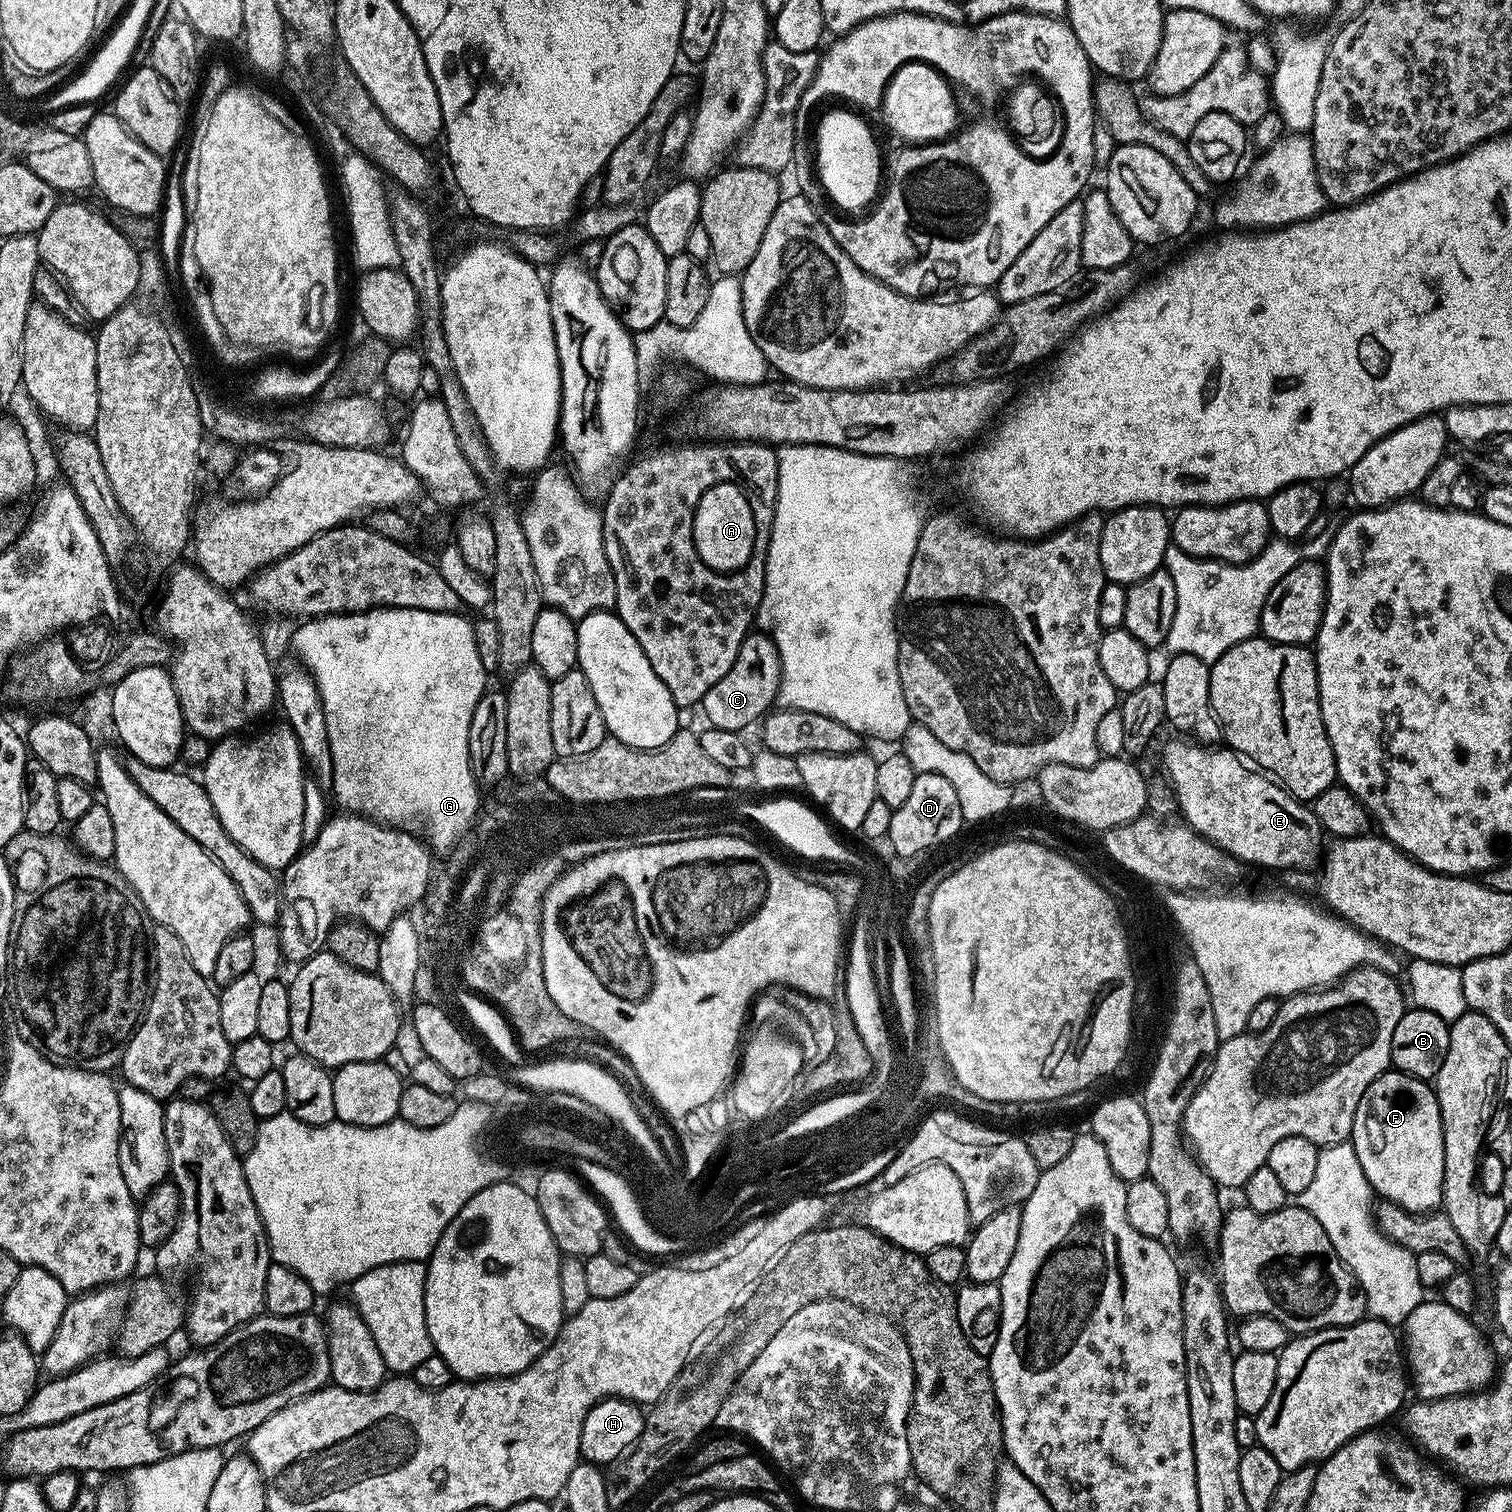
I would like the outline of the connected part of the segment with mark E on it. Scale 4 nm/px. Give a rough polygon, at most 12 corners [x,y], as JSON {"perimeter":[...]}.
{"perimeter":[[1227,746],[1160,760],[1183,823],[1245,865],[1308,868],[1305,801]]}

